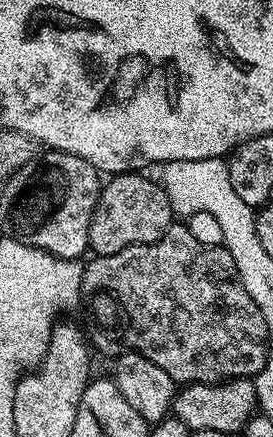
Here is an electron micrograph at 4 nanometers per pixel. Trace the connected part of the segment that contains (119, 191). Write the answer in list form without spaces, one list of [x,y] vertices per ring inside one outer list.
[[[140,172],[118,174],[103,183],[90,220],[88,250],[93,255],[113,254],[143,242],[156,242],[173,225],[174,215],[163,186],[159,181],[152,179],[151,182],[144,176]]]

